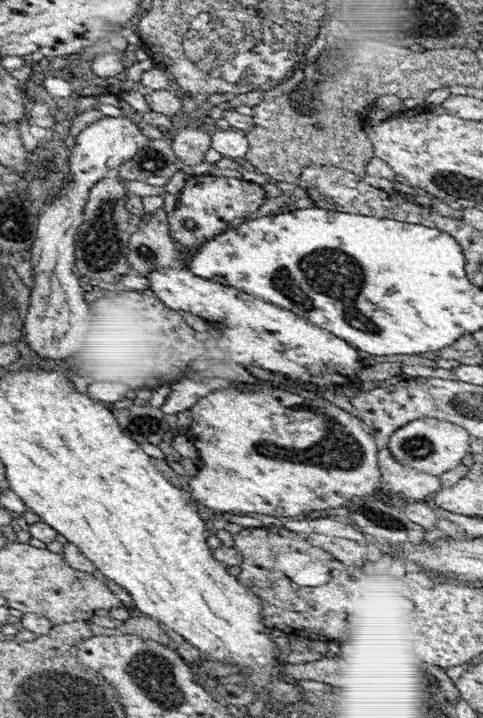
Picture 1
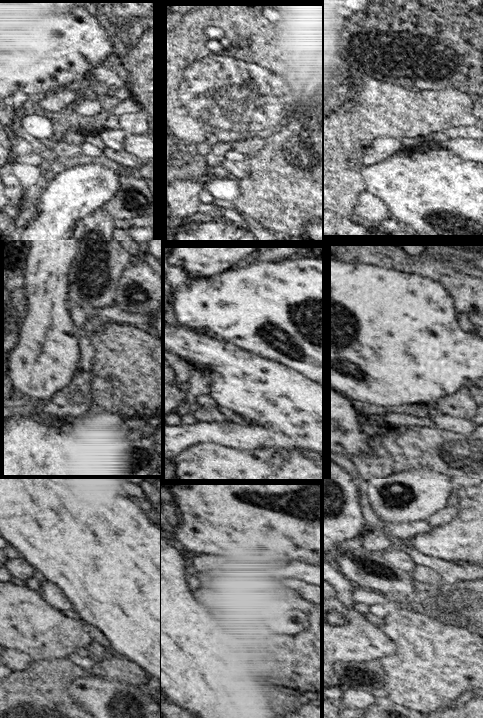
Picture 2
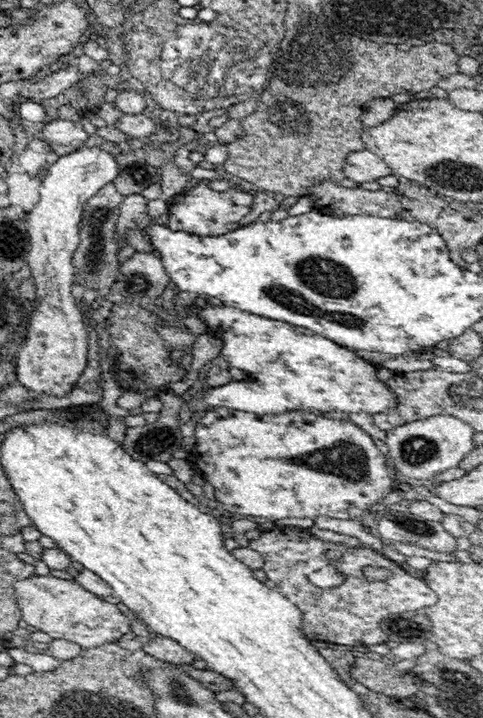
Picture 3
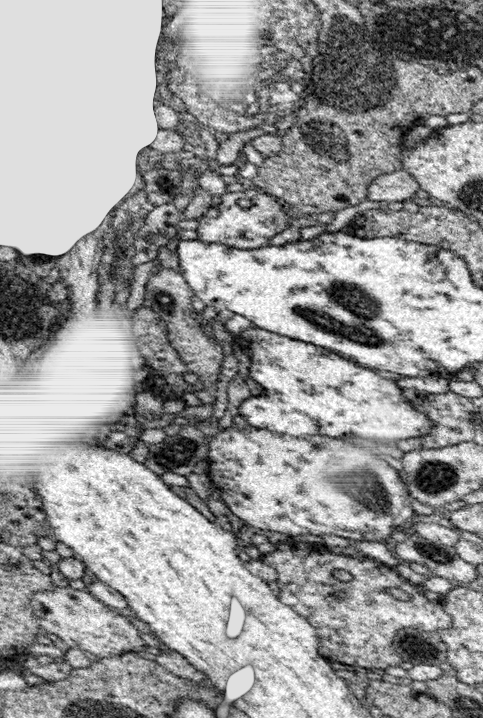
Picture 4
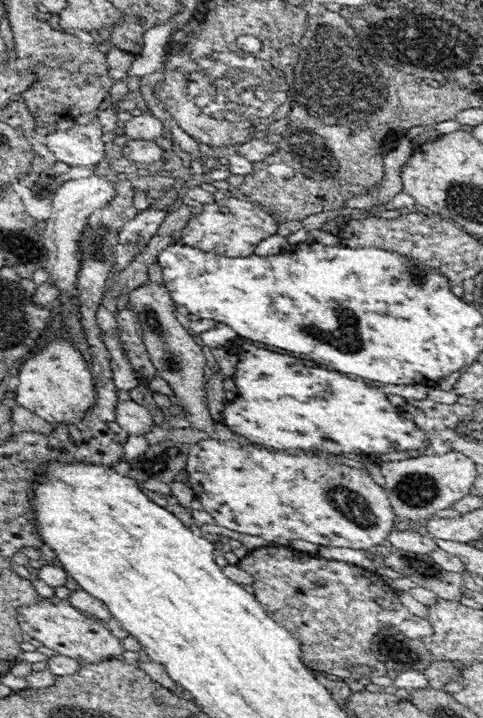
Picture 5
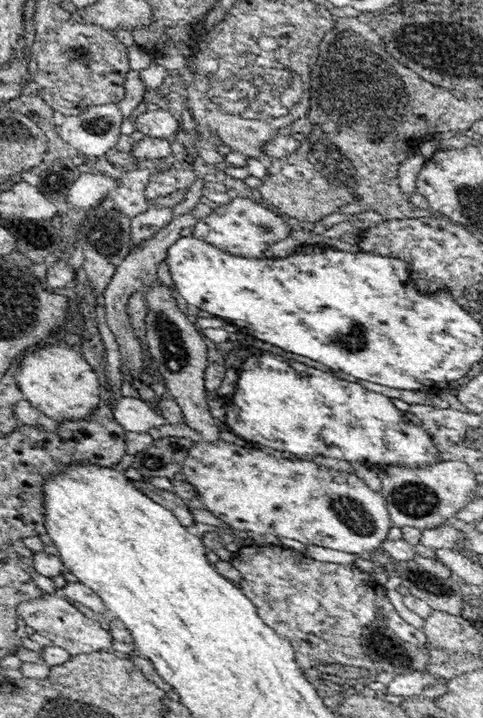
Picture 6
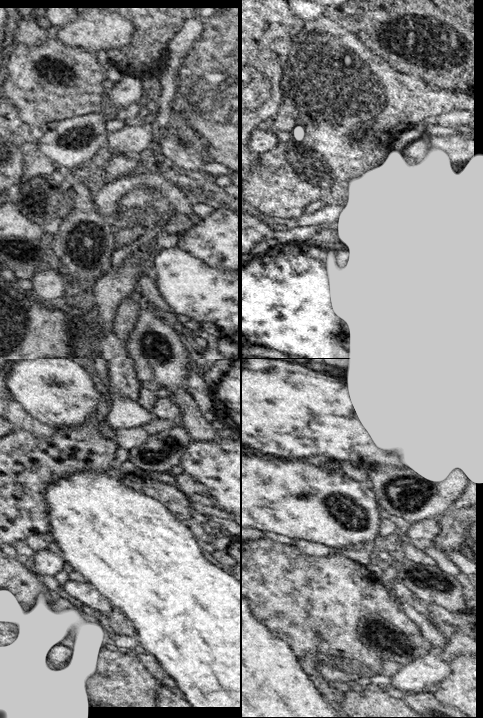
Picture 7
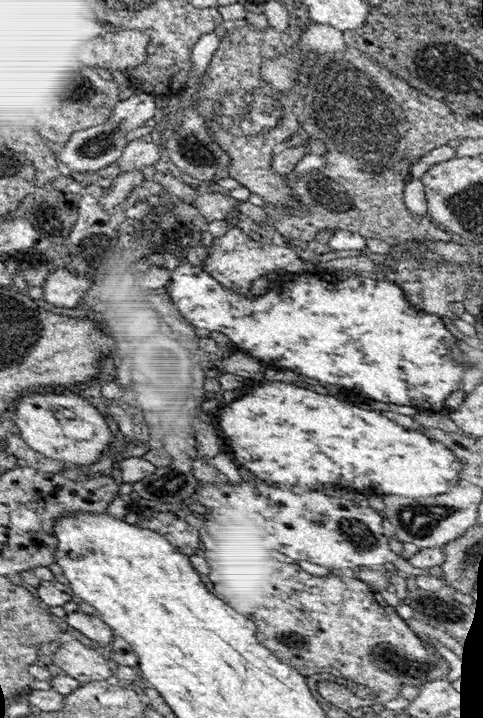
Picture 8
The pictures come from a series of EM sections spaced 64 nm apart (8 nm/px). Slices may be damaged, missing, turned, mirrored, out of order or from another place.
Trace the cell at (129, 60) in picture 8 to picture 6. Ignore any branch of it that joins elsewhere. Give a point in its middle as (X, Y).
(115, 8)

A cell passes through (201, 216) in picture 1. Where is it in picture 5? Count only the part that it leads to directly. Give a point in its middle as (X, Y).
(234, 234)

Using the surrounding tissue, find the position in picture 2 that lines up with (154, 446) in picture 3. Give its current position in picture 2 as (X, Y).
(132, 463)

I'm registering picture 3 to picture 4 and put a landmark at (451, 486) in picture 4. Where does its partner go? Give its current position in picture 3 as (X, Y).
(431, 462)

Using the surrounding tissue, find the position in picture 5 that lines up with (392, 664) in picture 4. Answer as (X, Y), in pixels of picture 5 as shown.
(374, 673)

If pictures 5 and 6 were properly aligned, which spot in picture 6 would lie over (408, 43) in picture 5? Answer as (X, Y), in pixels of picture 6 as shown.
(428, 50)

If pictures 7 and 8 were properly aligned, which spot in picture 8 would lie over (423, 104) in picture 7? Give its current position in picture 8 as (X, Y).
(444, 130)

